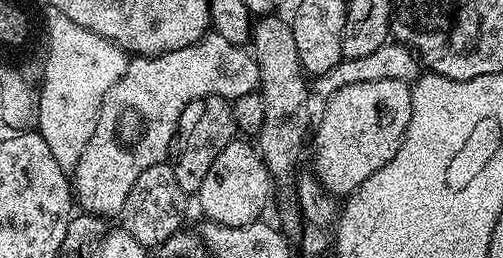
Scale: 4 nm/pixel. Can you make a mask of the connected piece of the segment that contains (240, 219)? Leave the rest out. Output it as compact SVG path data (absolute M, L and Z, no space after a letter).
M244 137L232 139L230 145L226 145L226 149L218 153L214 165L210 165L210 170L206 172L198 200L200 199L200 211L207 222L241 227L257 222L263 216L260 214L267 209L274 180L266 169L259 150L248 143L251 142Z

